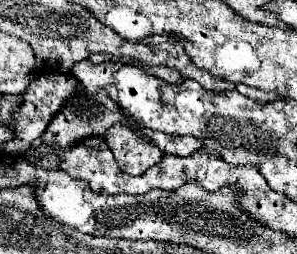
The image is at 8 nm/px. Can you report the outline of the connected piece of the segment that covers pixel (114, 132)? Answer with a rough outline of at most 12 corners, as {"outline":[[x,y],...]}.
{"outline":[[122,124],[106,144],[120,170],[144,174],[162,158],[154,144],[136,140]]}

